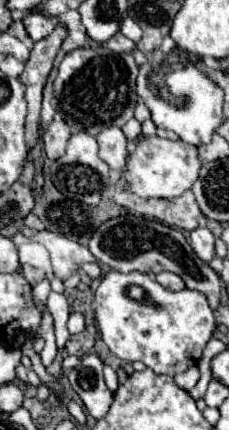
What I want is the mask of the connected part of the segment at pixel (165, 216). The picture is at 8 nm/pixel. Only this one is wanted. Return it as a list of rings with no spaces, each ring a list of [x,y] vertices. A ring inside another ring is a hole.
[[[123,172],[115,182],[113,202],[125,206],[133,212],[139,212],[147,218],[155,218],[165,222],[175,230],[193,230],[199,226],[199,206],[191,190],[177,196],[175,200],[155,200],[155,198],[141,198],[133,192],[127,192],[127,184],[123,184]]]

